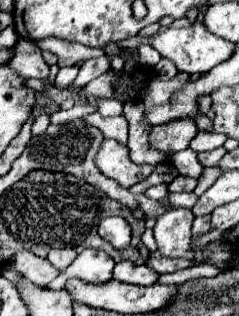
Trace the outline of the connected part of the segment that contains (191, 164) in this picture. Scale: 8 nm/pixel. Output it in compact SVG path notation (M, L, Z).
M191 148L175 153L171 162L181 175L198 178L203 171L203 166L198 160L198 153Z

